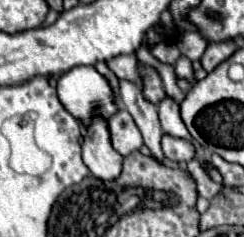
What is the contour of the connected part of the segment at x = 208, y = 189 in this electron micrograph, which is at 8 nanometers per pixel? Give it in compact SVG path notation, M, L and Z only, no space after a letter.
M195 159L189 161L187 167L189 167L189 173L191 173L191 177L193 177L195 185L197 185L197 193L199 193L201 197L205 197L205 199L213 199L213 197L223 189L219 183L211 181L211 179L205 175L205 171L201 169L199 159L197 159L197 161L195 161Z

